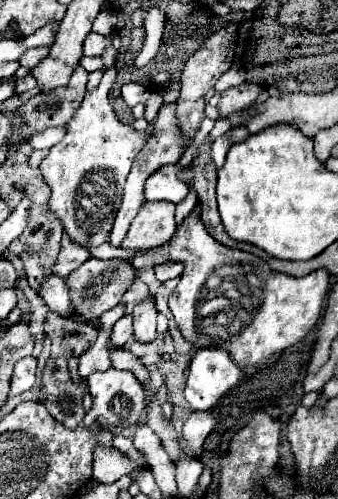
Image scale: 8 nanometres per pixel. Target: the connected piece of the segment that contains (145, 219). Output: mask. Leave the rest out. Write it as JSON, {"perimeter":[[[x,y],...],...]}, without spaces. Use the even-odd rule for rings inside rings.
{"perimeter":[[[145,201],[133,219],[121,247],[123,249],[153,249],[173,237],[177,229],[175,205],[169,201]]]}

